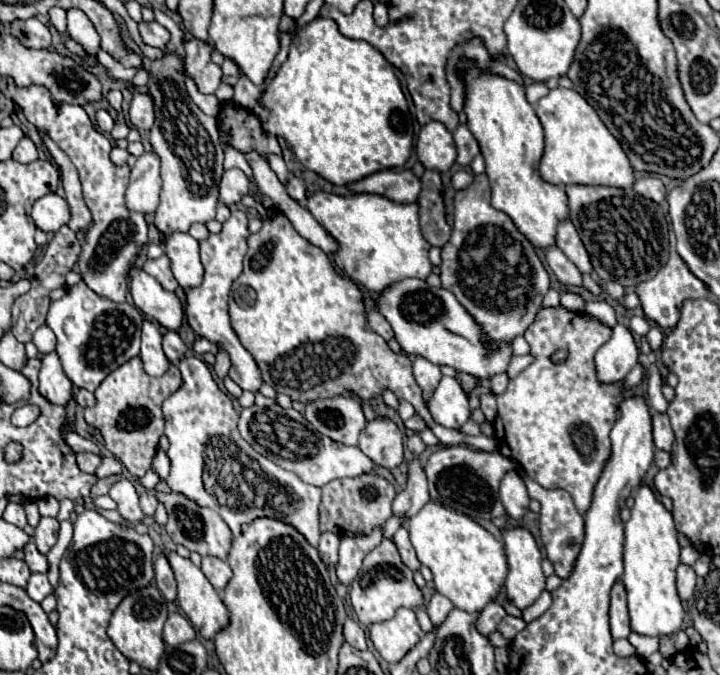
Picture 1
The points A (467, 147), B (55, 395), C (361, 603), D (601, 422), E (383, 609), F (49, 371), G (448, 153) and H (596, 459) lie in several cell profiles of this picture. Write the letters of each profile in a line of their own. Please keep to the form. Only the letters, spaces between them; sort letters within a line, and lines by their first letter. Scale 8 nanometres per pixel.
A
B F
C E
D H
G

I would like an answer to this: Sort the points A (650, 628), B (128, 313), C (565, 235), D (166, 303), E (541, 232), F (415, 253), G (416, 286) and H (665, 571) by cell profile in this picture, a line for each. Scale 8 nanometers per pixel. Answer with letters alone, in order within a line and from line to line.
A H
B
C
D
E
F
G

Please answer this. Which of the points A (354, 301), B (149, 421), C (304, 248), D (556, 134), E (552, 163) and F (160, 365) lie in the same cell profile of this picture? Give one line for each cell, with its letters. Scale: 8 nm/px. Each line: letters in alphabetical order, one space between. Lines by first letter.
A C
B
D E
F

